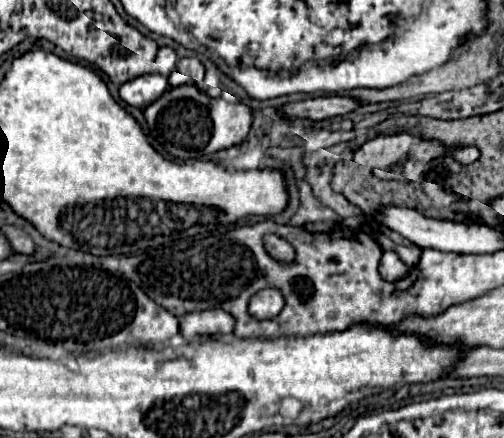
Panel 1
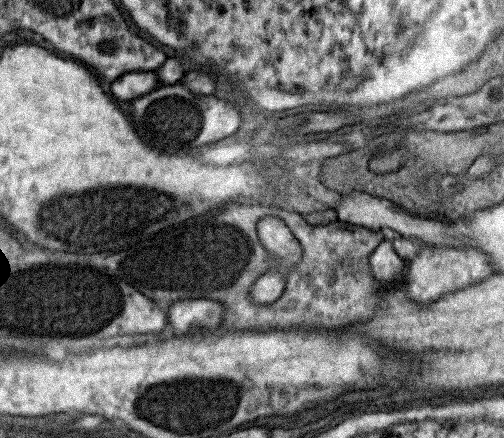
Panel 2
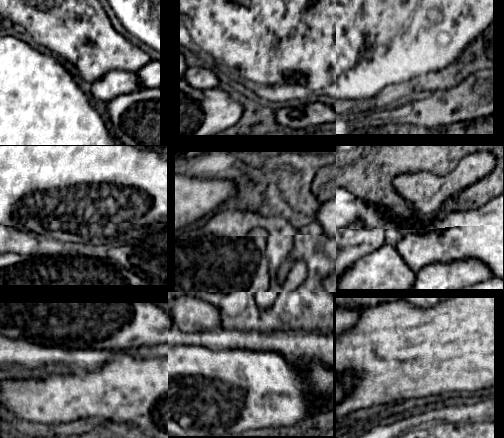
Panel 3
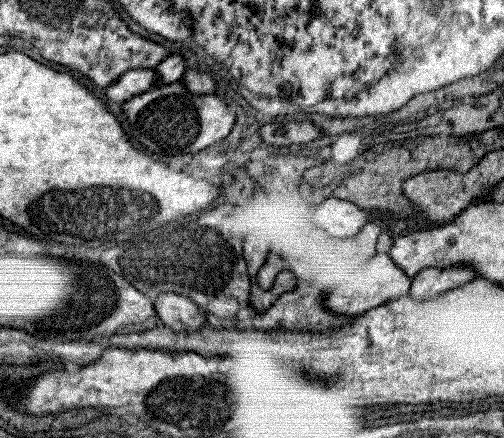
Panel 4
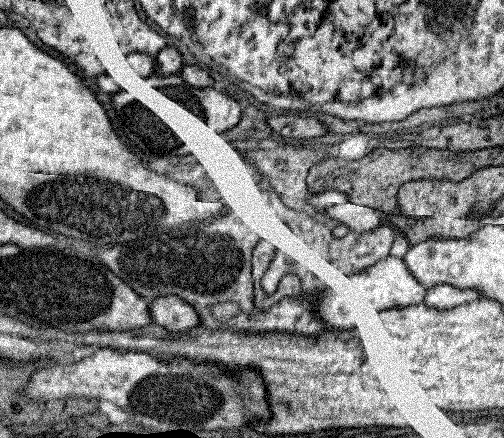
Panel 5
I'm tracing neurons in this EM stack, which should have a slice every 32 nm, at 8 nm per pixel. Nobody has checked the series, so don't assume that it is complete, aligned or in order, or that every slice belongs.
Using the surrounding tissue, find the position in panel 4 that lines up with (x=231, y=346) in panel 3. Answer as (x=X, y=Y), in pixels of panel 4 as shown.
(x=224, y=348)

